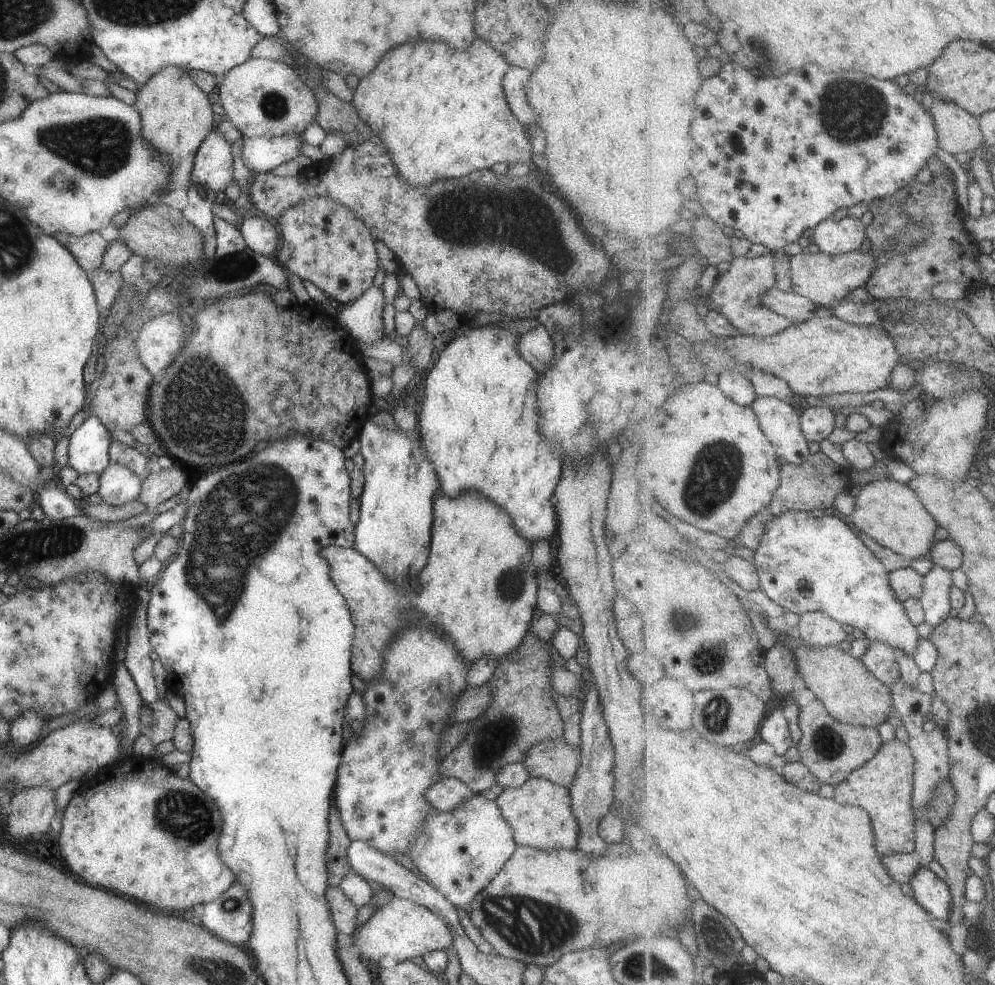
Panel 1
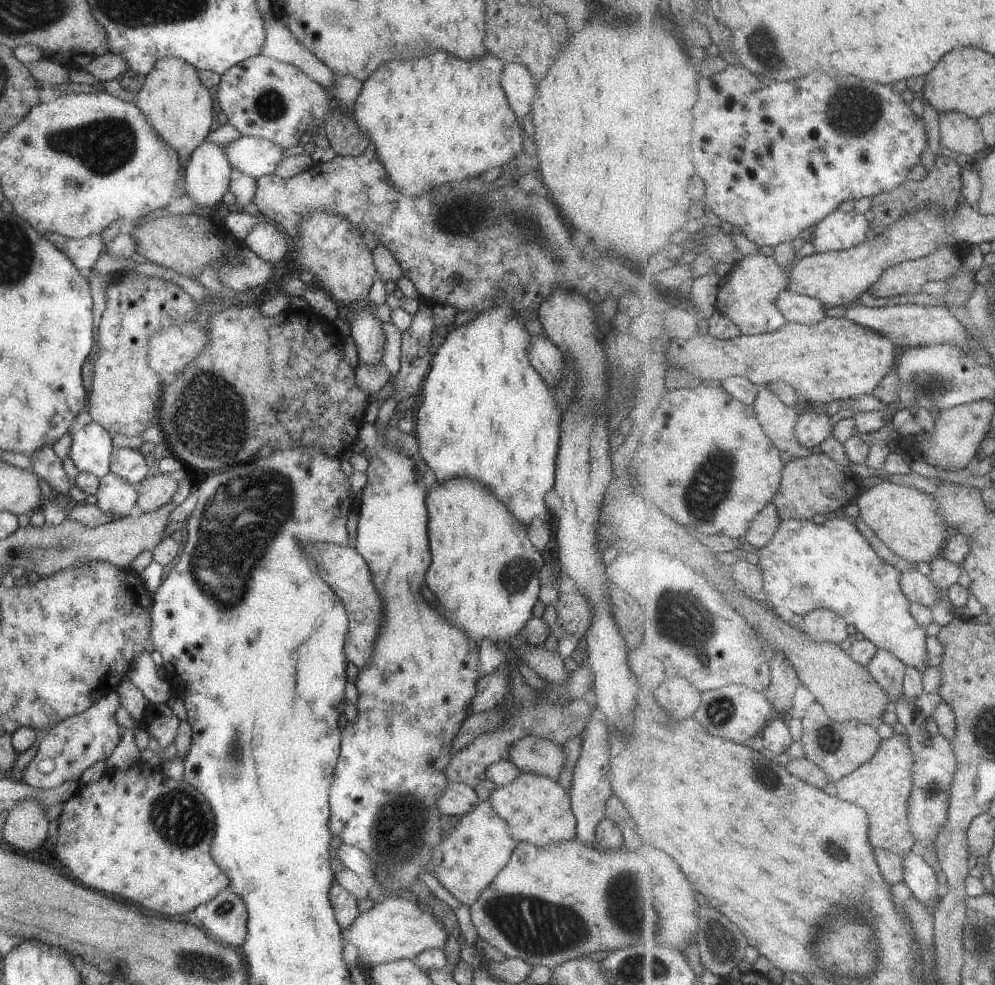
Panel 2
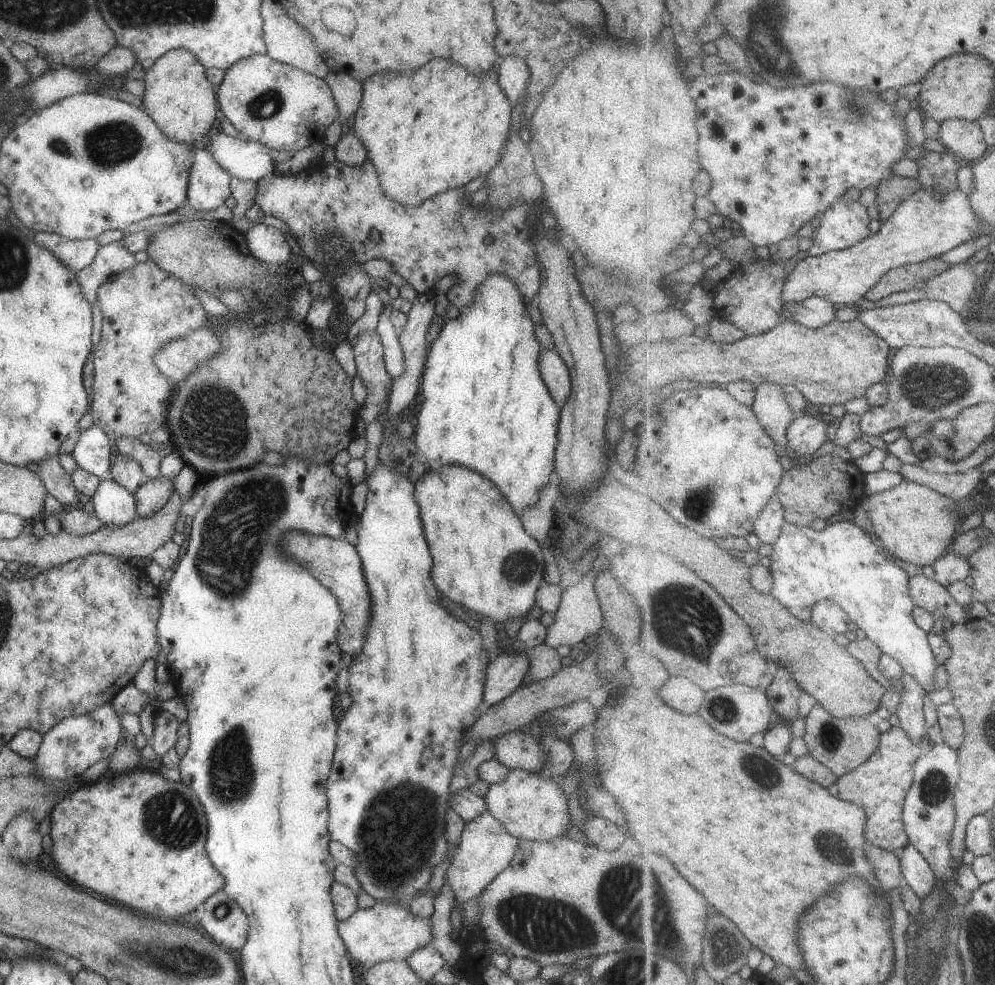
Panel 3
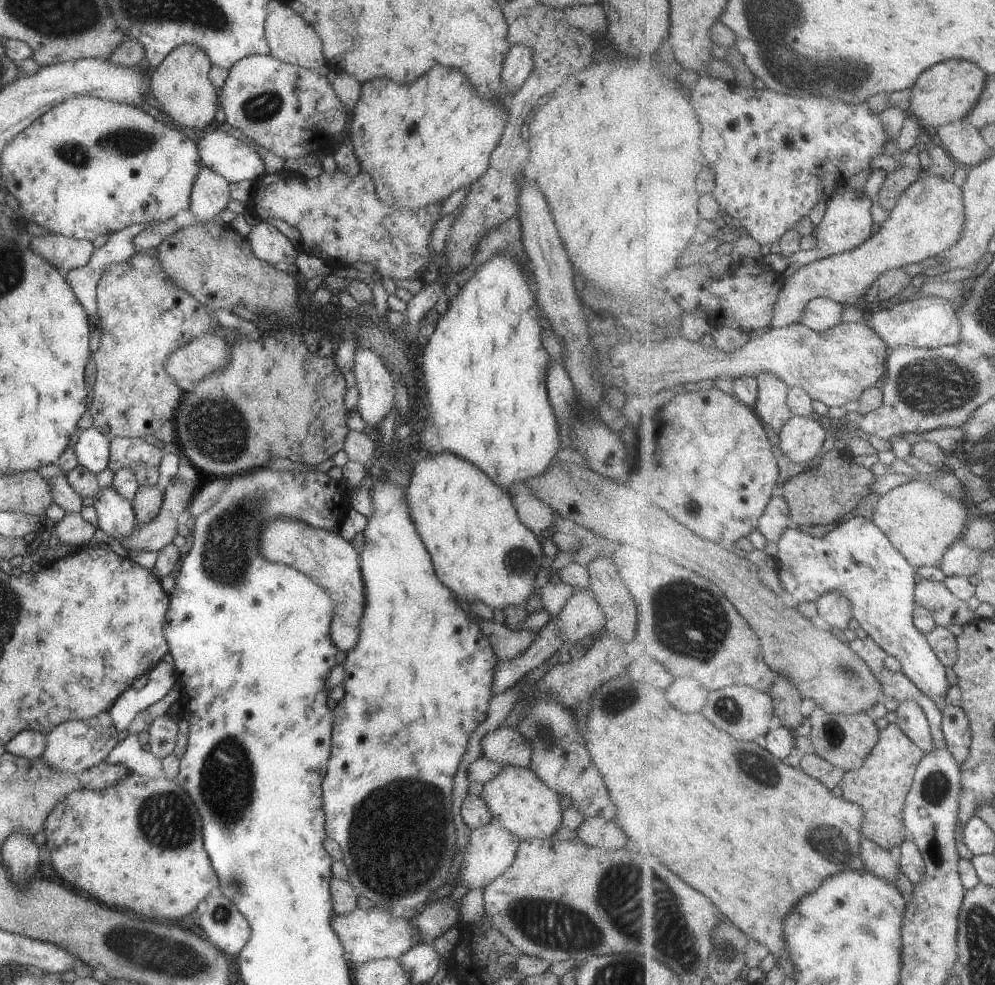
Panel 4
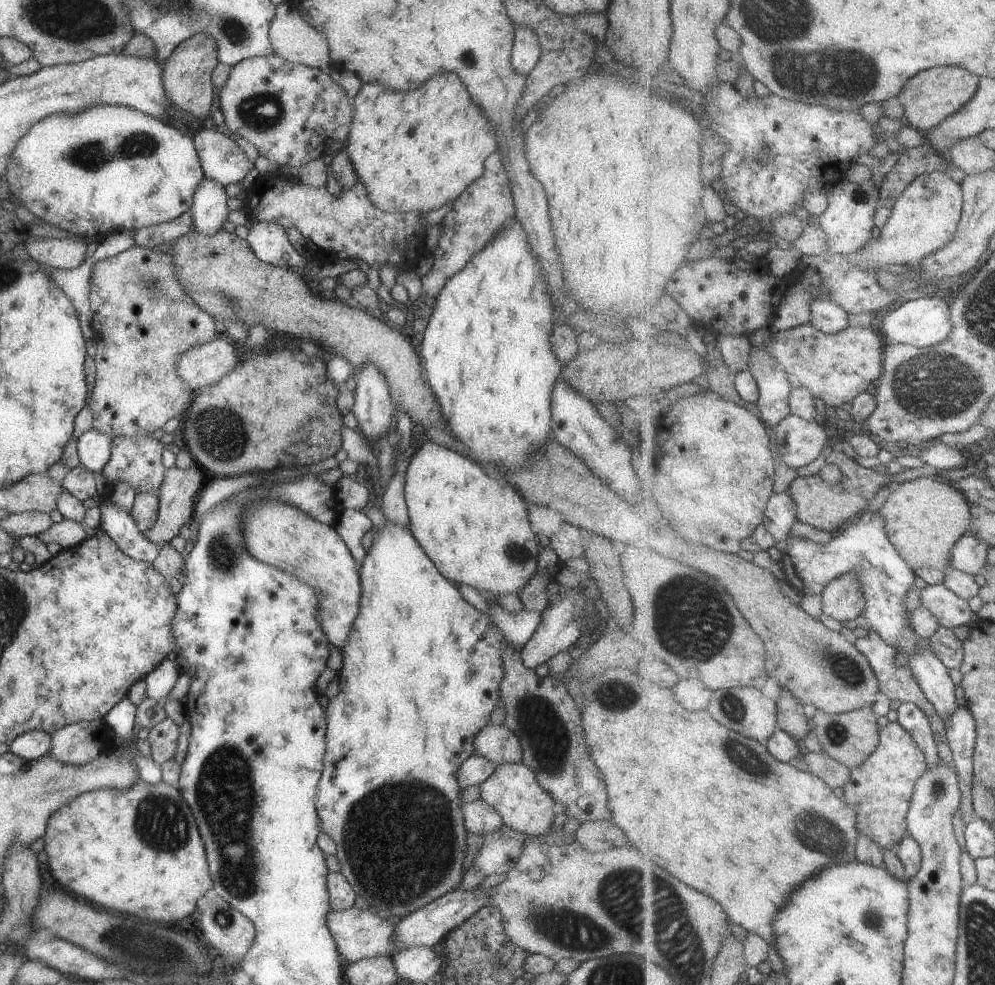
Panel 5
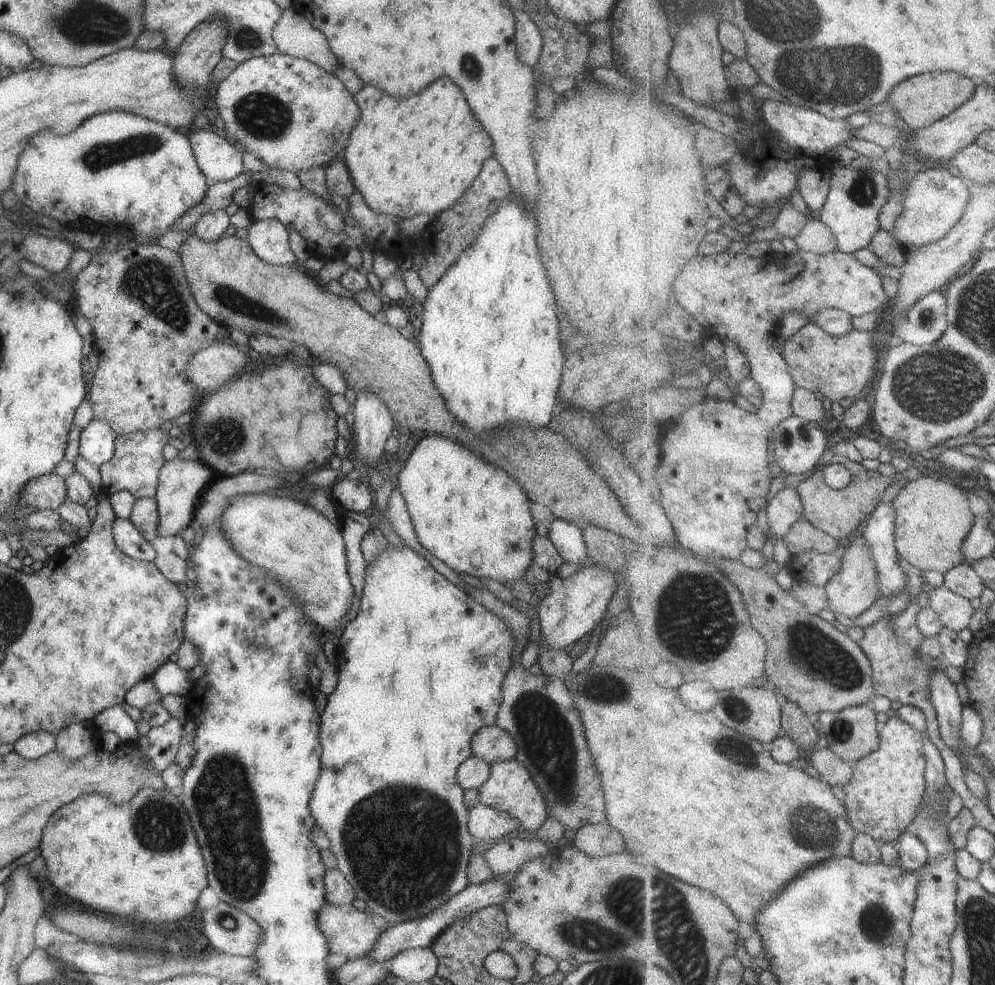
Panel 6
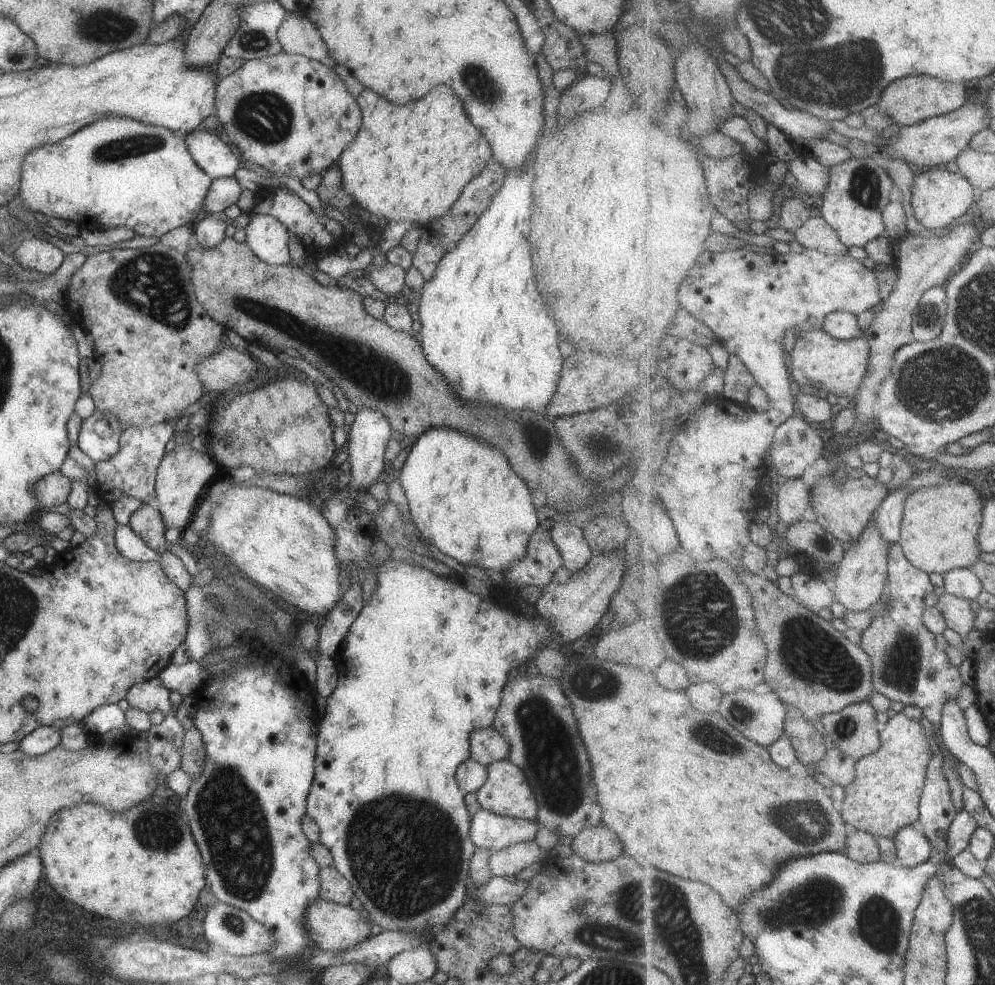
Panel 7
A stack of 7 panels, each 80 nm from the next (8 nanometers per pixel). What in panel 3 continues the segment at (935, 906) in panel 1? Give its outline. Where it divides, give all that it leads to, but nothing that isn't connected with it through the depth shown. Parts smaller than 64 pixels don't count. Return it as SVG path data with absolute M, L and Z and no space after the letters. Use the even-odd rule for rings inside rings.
M909 844L905 847L902 850L900 861L905 880L911 885L919 898L926 898L928 894L933 892L932 888L936 884L936 878L932 866L915 846Z

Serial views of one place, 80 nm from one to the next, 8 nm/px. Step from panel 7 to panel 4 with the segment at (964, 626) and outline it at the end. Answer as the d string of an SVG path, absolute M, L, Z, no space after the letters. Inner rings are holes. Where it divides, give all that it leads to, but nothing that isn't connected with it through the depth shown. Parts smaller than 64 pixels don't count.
M922 578L917 584L916 602L932 612L938 626L949 628L951 624L959 624L964 627L977 620L975 612L944 582Z

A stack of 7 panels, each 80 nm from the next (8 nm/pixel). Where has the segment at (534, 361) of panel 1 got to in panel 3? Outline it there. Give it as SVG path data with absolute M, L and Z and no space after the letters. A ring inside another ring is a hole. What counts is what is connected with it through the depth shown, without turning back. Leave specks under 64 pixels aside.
M542 347L536 358L536 363L549 396L561 410L570 393L570 376L567 367L555 350L548 350Z

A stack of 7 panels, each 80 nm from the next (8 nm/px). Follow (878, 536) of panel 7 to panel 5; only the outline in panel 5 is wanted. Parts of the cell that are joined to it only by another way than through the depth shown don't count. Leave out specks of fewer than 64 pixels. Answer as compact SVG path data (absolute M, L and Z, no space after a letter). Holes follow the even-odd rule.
M858 574L841 575L833 579L822 592L824 614L839 622L861 620L866 609L866 598Z

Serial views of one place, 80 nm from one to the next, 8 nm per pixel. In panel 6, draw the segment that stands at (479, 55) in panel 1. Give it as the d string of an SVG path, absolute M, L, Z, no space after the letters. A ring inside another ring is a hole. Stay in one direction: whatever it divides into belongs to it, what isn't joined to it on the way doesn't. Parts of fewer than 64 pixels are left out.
M441 78L441 80L433 82L429 88L421 90L417 96L407 98L407 100L391 98L385 92L379 94L379 90L373 88L373 86L363 86L352 97L357 108L359 108L360 115L352 131L349 133L346 145L344 146L342 162L345 163L346 170L349 173L355 190L360 193L365 204L372 211L383 213L384 215L391 215L392 217L399 217L400 219L411 218L412 216L417 216L417 214L427 214L427 216L433 217L441 211L447 210L461 196L461 193L468 187L468 184L477 176L484 160L492 158L492 140L483 130L481 124L474 119L469 105L466 103L466 100L463 100L464 96L453 86L451 80Z

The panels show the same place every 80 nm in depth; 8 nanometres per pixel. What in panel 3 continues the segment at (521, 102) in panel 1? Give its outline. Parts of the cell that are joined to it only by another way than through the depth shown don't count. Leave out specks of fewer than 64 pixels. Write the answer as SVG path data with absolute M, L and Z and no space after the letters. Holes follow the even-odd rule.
M507 55L496 64L496 81L511 106L516 105L525 94L531 76L521 57Z

